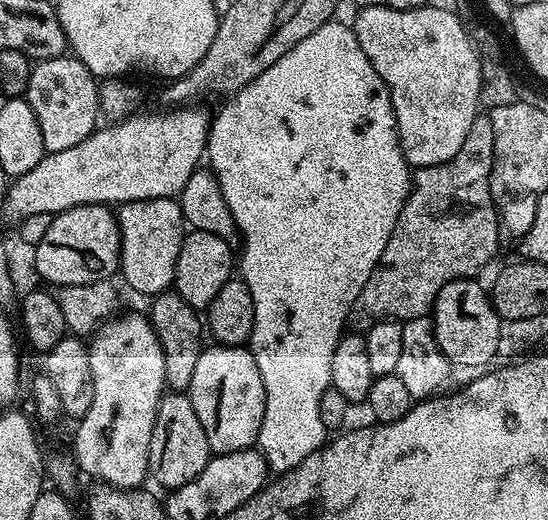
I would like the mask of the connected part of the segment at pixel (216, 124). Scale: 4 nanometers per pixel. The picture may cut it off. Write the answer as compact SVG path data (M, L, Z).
M330 21L319 25L319 29L303 37L303 41L295 45L295 49L287 49L287 53L283 53L283 57L279 57L279 61L275 61L271 69L263 69L263 73L259 73L255 81L251 81L242 91L232 96L226 102L229 104L218 115L214 114L209 124L207 163L209 159L208 166L219 181L219 189L223 189L223 201L227 201L231 217L235 217L237 233L241 237L239 275L244 279L247 289L251 289L251 301L255 305L255 321L247 346L255 357L255 365L259 365L259 377L263 377L265 382L265 412L256 446L269 462L269 470L273 473L295 469L295 465L311 457L311 453L318 451L327 441L323 417L319 413L319 401L323 401L323 393L331 387L331 359L335 357L335 345L339 345L346 330L345 322L348 321L349 314L354 314L363 285L367 285L371 273L377 269L383 257L383 249L387 249L387 241L399 221L399 213L411 190L411 168L405 162L401 142L397 139L397 122L389 87L383 77L375 73L375 65L367 61L367 53L363 53L363 48L359 46L352 26L348 22L337 22Z

